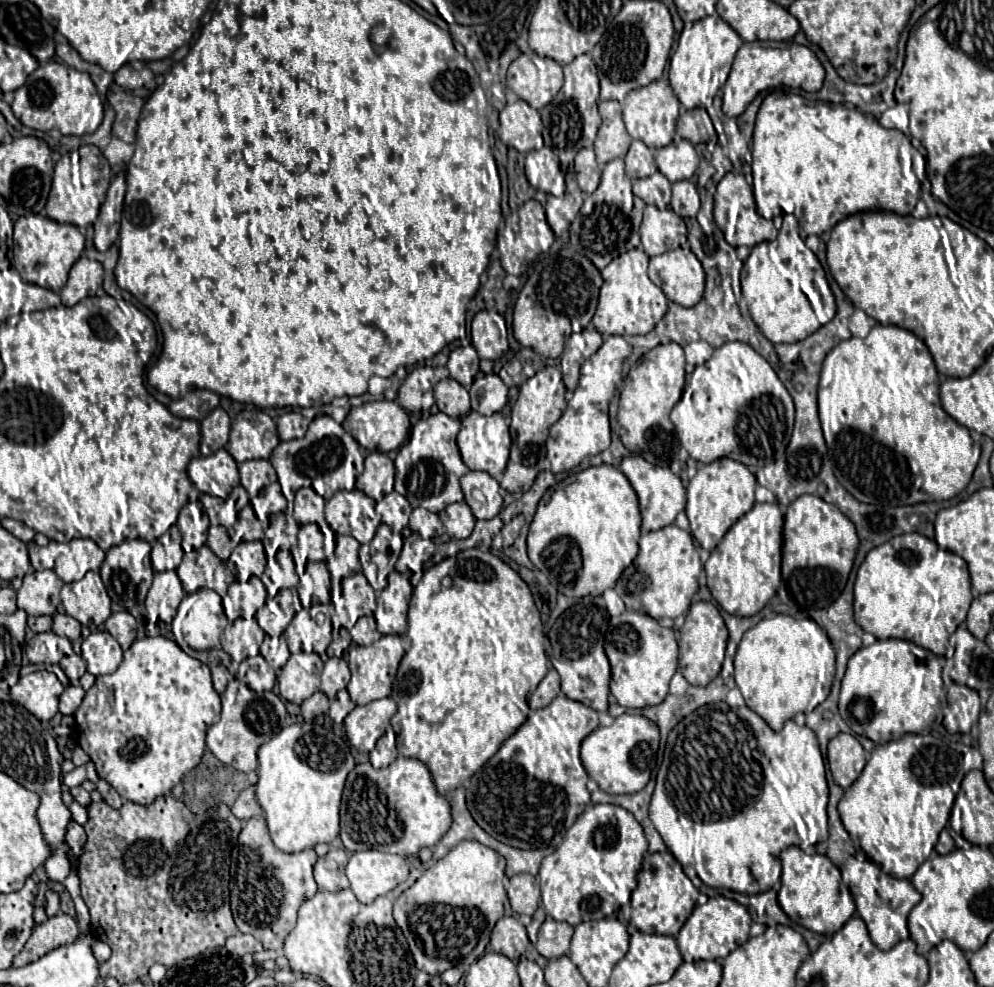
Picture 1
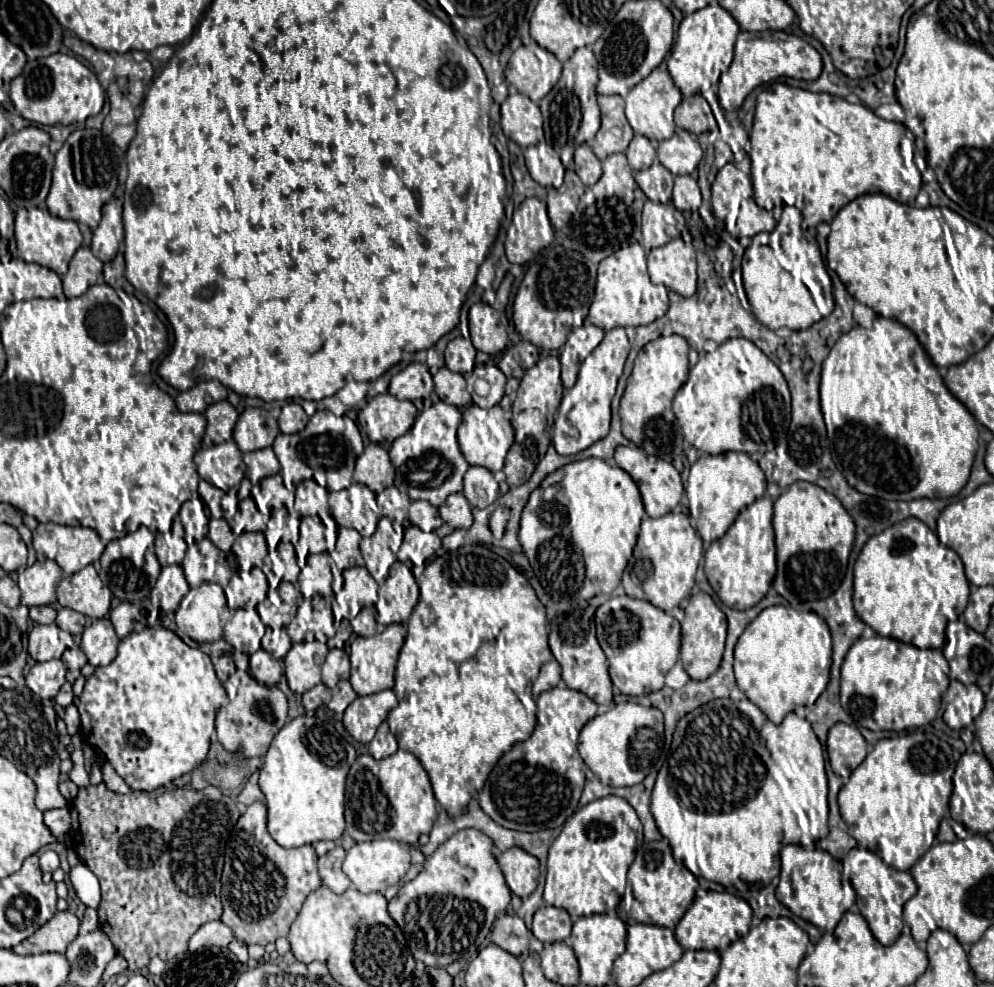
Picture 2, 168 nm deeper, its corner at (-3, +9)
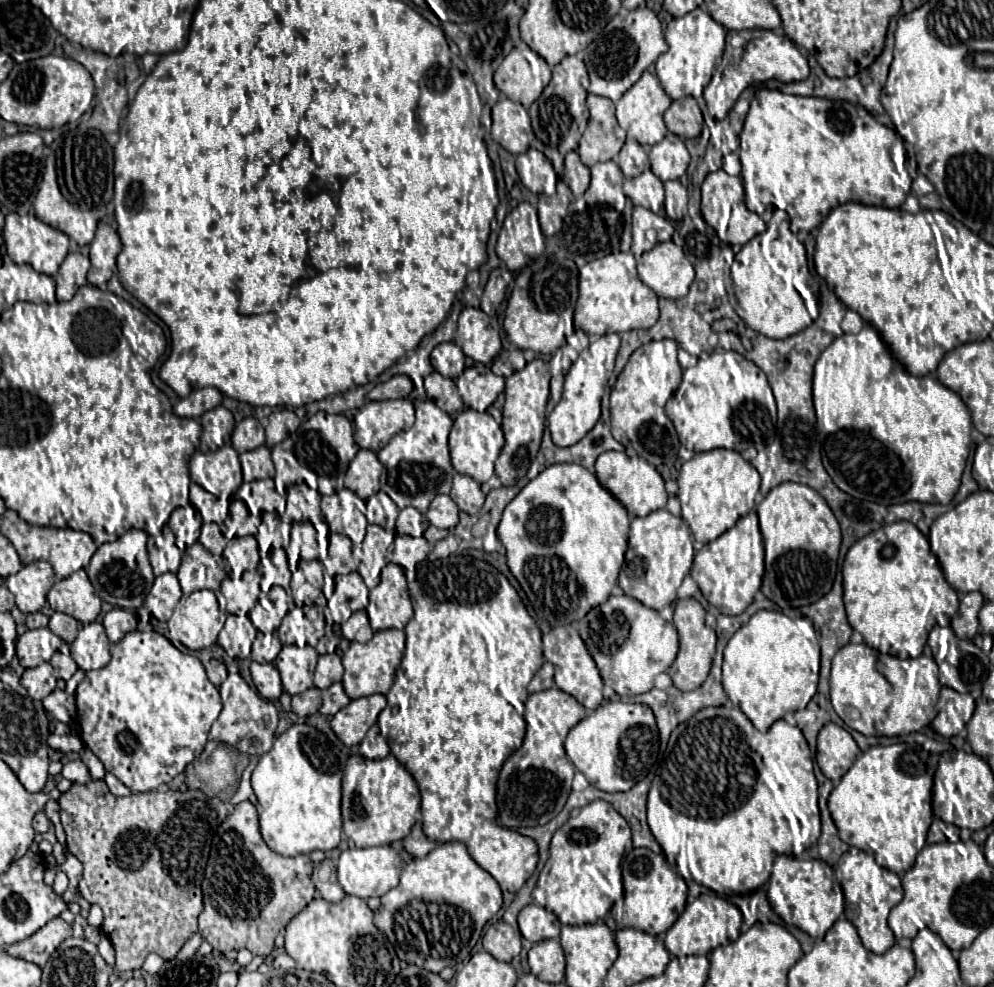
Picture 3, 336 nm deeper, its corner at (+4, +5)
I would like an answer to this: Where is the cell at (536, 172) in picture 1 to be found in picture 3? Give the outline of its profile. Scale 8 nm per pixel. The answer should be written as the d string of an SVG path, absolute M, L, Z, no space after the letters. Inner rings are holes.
M530 148L516 158L516 172L522 184L534 194L550 196L556 190L558 176L552 168L552 162L536 148Z

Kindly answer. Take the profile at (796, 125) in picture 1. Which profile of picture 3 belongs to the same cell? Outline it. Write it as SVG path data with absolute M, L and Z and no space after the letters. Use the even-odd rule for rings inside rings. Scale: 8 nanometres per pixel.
M762 88L750 102L739 140L740 177L748 210L760 216L770 205L784 210L790 217L793 233L818 228L834 206L850 200L864 206L900 208L911 189L913 180L906 168L907 153L897 133L888 126L882 126L866 108L846 100L806 98Z

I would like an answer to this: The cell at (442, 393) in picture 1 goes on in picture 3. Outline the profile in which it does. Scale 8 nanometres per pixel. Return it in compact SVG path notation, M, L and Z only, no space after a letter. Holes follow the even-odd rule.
M432 372L430 376L424 378L424 388L428 394L428 400L432 400L438 408L448 412L450 416L456 416L462 408L462 396L458 394L458 388L454 386L454 380L442 378L442 374Z

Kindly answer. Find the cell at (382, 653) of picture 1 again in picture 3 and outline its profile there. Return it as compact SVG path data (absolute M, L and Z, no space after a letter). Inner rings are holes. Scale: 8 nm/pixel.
M380 630L374 634L374 638L370 642L352 642L350 648L344 652L342 656L342 664L344 664L344 690L346 694L354 700L354 698L362 698L362 696L370 696L370 694L386 694L394 682L394 674L396 668L400 666L400 660L404 656L404 630Z

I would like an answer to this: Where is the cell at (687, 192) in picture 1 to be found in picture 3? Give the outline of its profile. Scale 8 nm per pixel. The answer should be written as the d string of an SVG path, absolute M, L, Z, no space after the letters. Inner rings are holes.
M678 180L664 184L666 190L666 216L674 222L680 222L688 208L688 190Z

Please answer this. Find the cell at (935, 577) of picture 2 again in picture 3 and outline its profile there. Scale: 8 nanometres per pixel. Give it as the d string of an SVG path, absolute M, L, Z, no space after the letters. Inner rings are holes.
M892 522L856 540L844 558L842 576L843 602L850 626L864 636L868 646L882 654L918 658L926 648L926 638L932 626L948 626L950 618L958 612L956 590L946 582L940 564L930 550L928 538L912 522Z

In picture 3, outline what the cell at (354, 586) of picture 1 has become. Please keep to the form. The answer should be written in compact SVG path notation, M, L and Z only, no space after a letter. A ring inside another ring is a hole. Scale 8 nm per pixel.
M350 572L346 576L334 578L334 592L352 612L364 610L368 606L368 588L358 572Z

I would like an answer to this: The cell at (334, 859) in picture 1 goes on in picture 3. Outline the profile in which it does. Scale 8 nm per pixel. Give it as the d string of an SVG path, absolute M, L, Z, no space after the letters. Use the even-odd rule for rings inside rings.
M326 858L324 862L314 866L314 874L312 874L312 882L316 886L316 890L320 892L320 896L328 902L340 902L346 892L342 890L342 886L338 886L338 878L336 878L336 866L330 858Z

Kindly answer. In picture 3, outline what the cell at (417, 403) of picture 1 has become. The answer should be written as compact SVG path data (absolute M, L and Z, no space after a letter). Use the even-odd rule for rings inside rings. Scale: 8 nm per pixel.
M394 376L388 382L376 384L368 394L366 400L390 400L390 398L406 398L412 392L412 380L408 376Z

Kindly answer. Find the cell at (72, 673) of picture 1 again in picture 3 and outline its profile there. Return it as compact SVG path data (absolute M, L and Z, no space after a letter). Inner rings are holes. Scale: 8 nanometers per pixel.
M62 644L62 646L60 646L60 650L58 650L58 652L54 654L54 658L50 660L50 664L54 666L54 670L58 672L58 676L60 676L62 680L68 680L68 678L78 670L76 662L70 658L68 644Z

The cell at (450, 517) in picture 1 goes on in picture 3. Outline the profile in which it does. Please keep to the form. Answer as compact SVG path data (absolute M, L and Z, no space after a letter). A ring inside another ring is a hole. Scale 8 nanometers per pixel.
M436 496L430 506L428 506L428 512L426 512L426 518L430 520L432 526L436 528L446 528L446 530L452 530L456 524L458 524L458 506L456 502L450 498L450 496Z

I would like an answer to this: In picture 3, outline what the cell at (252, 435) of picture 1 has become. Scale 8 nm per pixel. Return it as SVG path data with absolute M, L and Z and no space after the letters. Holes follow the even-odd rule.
M244 418L232 434L232 446L238 452L246 452L246 450L254 450L258 446L264 444L264 428L256 418Z

